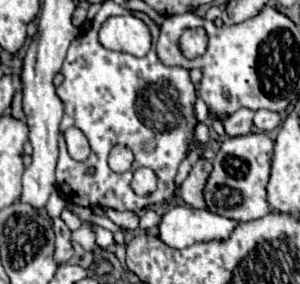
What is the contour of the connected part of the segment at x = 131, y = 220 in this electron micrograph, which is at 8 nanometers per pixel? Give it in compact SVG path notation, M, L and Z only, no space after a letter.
M92 208L95 215L104 215L113 221L116 225L122 227L124 230L131 231L138 228L139 217L132 211L120 212L114 209Z

